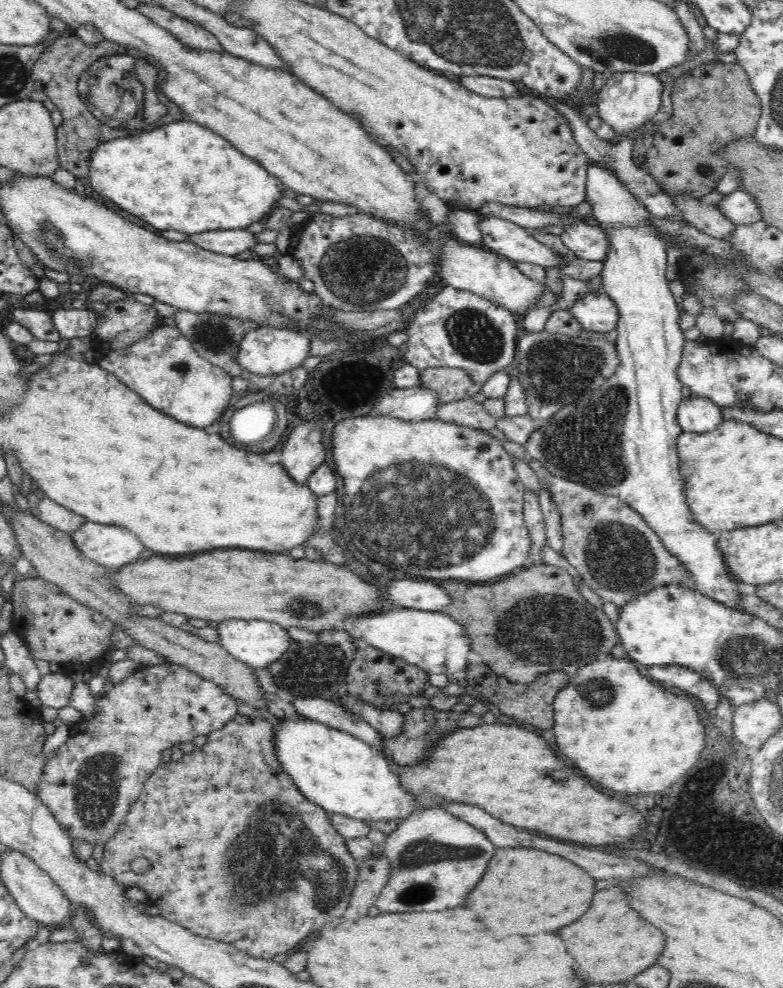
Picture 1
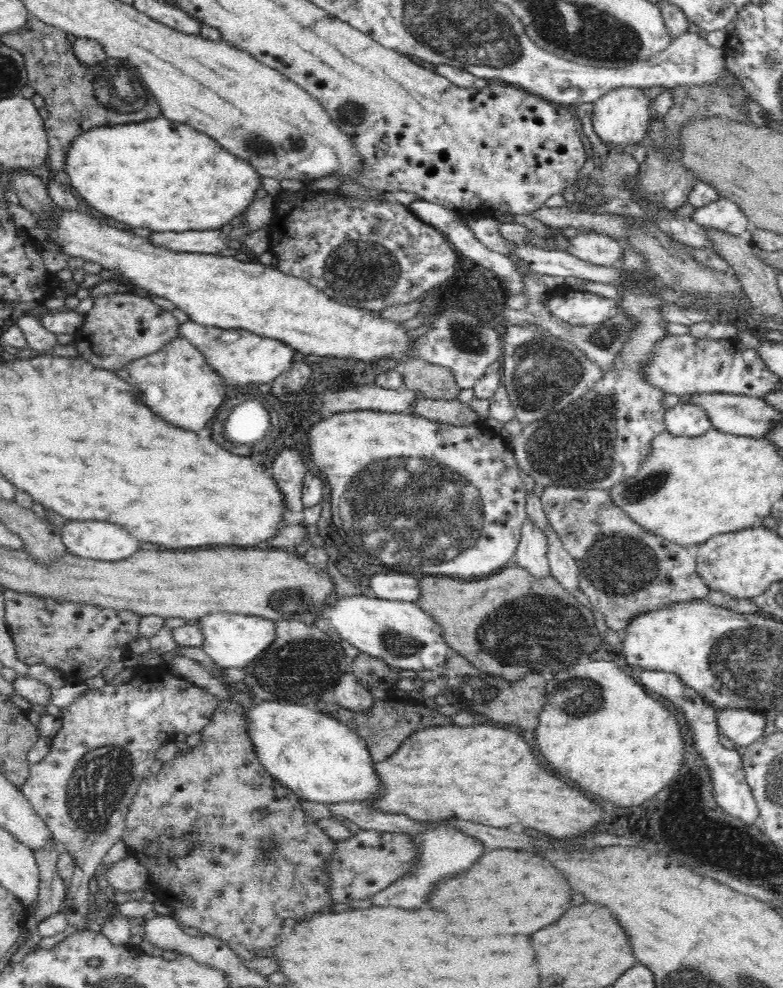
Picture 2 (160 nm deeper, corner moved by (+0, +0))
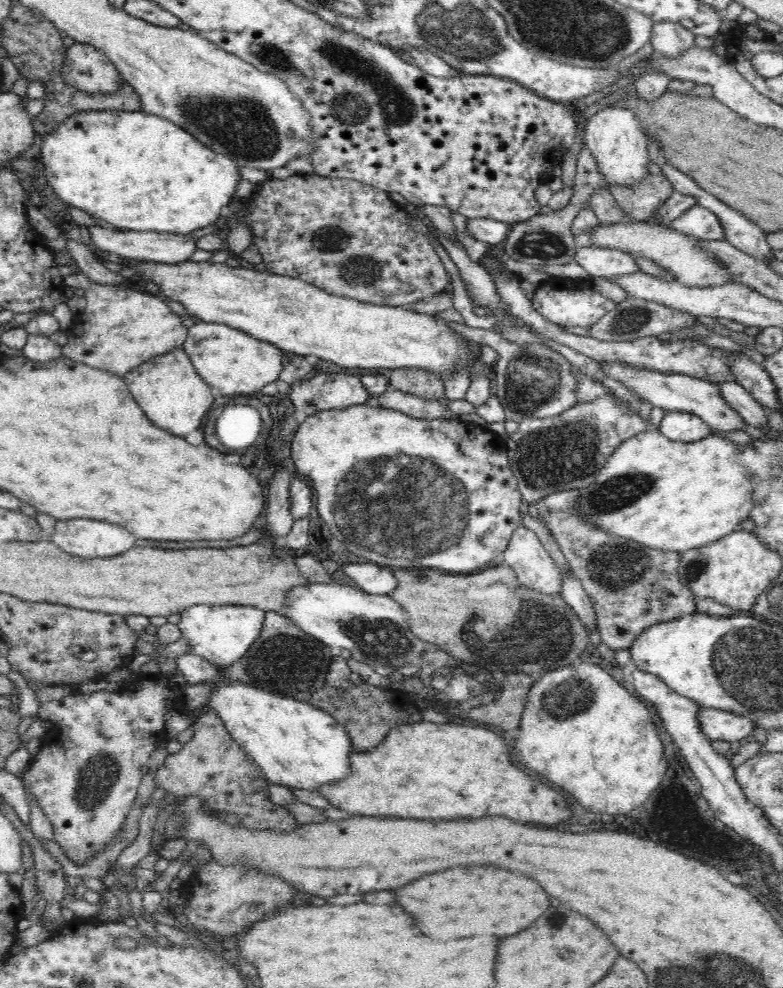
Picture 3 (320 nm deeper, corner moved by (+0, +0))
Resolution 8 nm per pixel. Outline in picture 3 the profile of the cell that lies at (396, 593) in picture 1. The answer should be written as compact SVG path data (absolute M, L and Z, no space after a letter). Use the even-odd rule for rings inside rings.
M346 564L344 566L346 576L354 580L356 586L371 595L387 595L394 586L394 576L390 570L374 566L374 564Z

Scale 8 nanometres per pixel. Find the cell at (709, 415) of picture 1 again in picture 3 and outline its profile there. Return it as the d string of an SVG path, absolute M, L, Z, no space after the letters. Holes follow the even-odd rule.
M681 411L665 413L659 431L674 442L696 442L713 434L710 426L694 414Z

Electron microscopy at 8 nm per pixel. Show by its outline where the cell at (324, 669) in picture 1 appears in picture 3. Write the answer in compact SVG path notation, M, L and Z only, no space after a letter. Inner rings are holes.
M266 611L260 636L240 660L227 668L226 675L258 689L307 701L326 685L330 661L336 653L334 648L300 630L289 618L274 611Z

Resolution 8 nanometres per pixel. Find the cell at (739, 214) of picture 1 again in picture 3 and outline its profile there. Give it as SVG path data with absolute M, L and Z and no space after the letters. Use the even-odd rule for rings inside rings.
M698 204L691 206L682 216L675 218L670 226L697 240L722 240L724 238L724 230L719 218L711 210Z

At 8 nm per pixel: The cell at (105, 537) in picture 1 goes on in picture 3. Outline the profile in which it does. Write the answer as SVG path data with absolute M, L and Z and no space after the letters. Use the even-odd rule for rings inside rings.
M88 518L57 519L55 531L49 539L64 552L85 559L125 553L137 540L122 526Z

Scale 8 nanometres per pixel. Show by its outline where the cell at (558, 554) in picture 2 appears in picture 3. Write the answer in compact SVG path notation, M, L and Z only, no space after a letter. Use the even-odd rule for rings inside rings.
M573 573L563 575L561 595L574 614L580 618L582 625L588 629L588 633L591 633L597 626L596 611L581 581Z

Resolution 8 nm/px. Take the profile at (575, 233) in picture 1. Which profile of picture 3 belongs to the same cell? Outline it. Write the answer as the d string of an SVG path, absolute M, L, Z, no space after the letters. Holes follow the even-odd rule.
M580 247L575 260L592 277L610 281L616 276L634 274L639 270L636 260L630 254L611 248Z

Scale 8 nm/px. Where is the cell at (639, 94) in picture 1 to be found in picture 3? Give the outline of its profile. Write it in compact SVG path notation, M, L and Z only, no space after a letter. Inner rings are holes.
M613 105L599 110L586 121L584 143L609 188L634 186L646 180L648 162L651 162L648 156L650 140L643 129L633 110Z

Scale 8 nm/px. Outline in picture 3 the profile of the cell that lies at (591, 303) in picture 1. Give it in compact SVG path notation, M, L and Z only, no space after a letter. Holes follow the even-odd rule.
M548 277L537 285L531 302L534 308L547 320L560 326L594 326L607 312L616 308L616 303L598 293L592 286L580 280Z

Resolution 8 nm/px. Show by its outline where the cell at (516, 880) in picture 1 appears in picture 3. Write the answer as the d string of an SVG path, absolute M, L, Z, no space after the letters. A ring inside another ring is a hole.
M456 866L446 872L424 874L418 880L400 886L396 890L396 904L404 908L414 920L420 932L424 932L432 940L454 940L476 934L492 934L492 936L510 936L534 922L548 908L548 894L530 878L518 878L508 870L496 868L478 868L478 866Z

